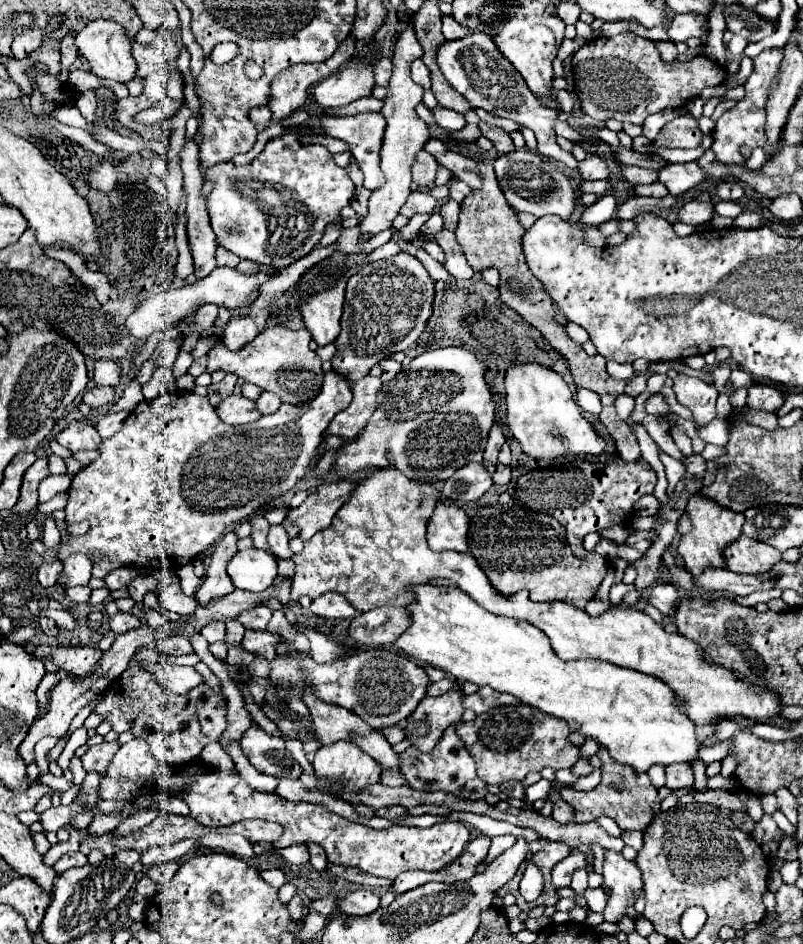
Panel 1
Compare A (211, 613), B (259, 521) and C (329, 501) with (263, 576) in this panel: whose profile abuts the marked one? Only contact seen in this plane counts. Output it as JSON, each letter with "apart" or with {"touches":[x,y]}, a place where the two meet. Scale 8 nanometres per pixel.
{"A":{"touches":[254,592]},"B":{"touches":[262,549]},"C":"apart"}

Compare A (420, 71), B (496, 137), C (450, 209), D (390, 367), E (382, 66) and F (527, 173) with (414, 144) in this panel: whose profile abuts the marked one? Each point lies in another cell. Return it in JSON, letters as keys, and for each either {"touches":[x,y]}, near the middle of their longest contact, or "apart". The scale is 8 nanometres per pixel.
{"A":{"touches":[411,76]},"B":"apart","C":"apart","D":"apart","E":{"touches":[391,71]},"F":"apart"}

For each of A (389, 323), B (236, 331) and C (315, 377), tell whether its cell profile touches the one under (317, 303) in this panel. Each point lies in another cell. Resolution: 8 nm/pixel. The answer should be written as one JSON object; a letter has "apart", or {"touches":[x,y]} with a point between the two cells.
{"A":{"touches":[342,311]},"B":"apart","C":{"touches":[308,331]}}

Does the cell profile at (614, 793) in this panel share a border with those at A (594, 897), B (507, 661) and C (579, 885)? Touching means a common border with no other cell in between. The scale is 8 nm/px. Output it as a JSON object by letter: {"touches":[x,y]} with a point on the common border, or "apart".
{"A":"apart","B":{"touches":[620,763]},"C":"apart"}

